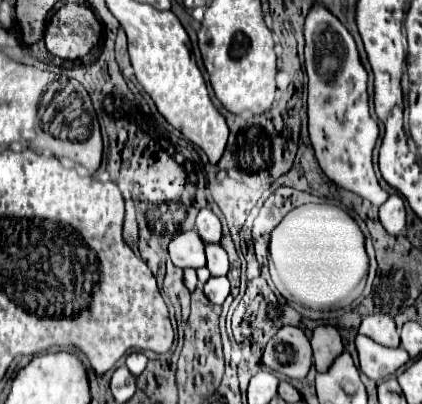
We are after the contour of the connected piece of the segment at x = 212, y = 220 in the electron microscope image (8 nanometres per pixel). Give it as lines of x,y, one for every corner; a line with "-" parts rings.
209,207
199,211
195,229
205,243
219,243
219,239
221,239
221,221

